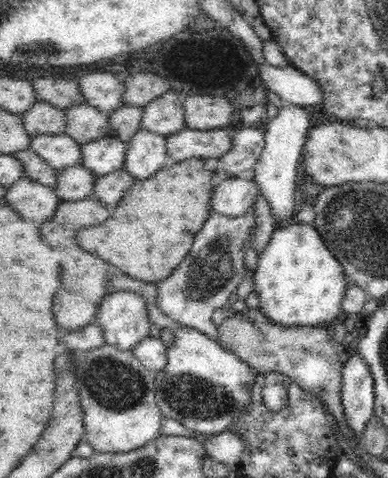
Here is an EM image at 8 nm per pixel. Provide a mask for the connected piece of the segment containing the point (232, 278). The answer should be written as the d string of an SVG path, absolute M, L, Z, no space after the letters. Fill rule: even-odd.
M253 206L247 211L244 221L217 212L210 213L211 217L195 235L191 251L175 269L175 273L156 284L159 295L157 304L169 318L183 327L203 332L215 341L219 339L219 328L212 322L212 315L216 309L227 304L247 273L245 251L253 242L252 223L249 221L254 220L254 217Z

